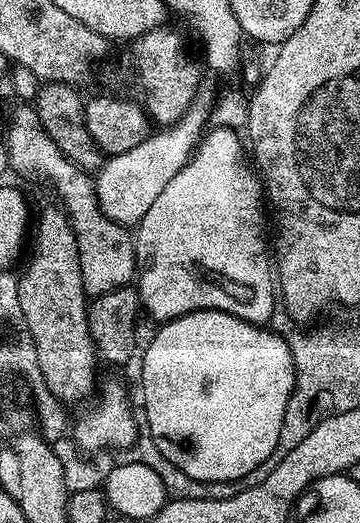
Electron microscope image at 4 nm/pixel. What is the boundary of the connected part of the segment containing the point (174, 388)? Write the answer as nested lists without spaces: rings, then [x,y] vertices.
[[[213,308],[179,316],[157,328],[160,329],[156,337],[144,352],[140,380],[144,383],[148,432],[161,452],[159,455],[174,462],[174,466],[190,478],[205,480],[208,484],[240,482],[255,468],[263,469],[276,452],[286,406],[296,385],[296,371],[287,340],[275,331],[267,332],[267,327]]]

